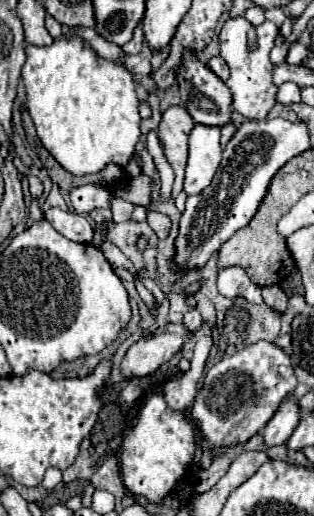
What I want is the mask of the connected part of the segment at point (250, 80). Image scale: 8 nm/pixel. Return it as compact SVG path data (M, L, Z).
M245 18L227 20L219 34L219 50L221 50L221 58L229 64L229 70L231 70L231 76L225 84L233 94L233 110L245 116L247 120L265 120L269 110L277 104L275 100L277 86L273 84L273 64L269 60L269 52L275 44L279 28L273 22L263 22L257 28L257 48L255 50L249 48L249 40L247 40L249 28L251 24Z

